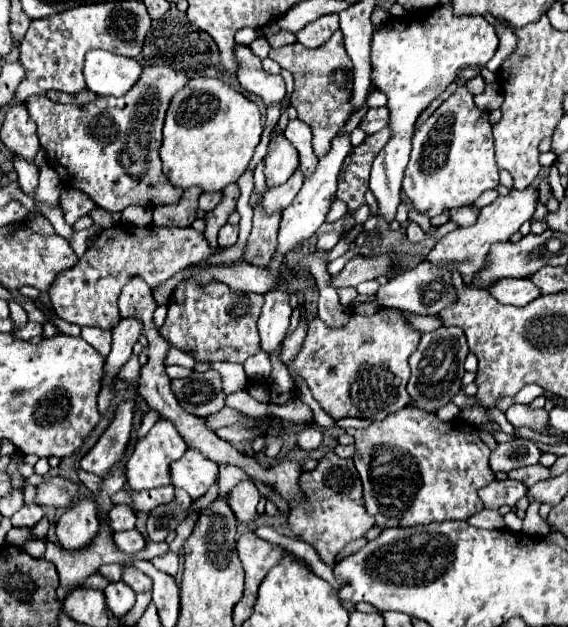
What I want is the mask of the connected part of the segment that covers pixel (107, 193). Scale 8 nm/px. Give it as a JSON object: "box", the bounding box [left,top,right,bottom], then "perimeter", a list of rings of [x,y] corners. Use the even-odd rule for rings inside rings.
{"box":[26,66,188,212],"perimeter":[[[144,66],[140,80],[124,96],[98,96],[82,106],[58,104],[46,96],[32,96],[32,100],[26,100],[26,108],[38,124],[42,146],[35,165],[44,165],[48,154],[50,166],[58,172],[66,188],[86,192],[96,206],[108,212],[122,212],[132,204],[154,208],[180,202],[184,190],[172,186],[162,174],[158,150],[170,100],[188,80],[184,72],[170,66]]]}

